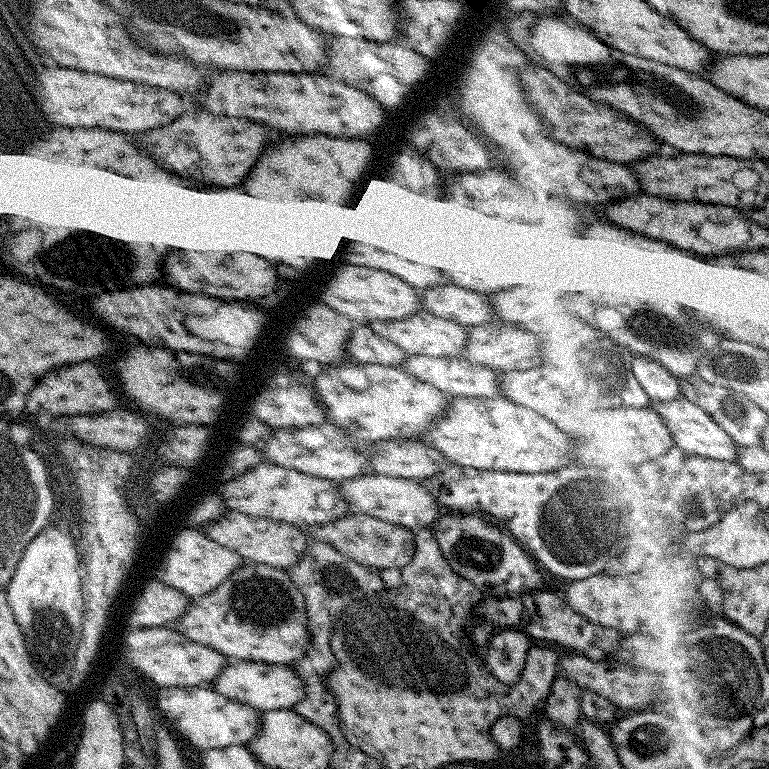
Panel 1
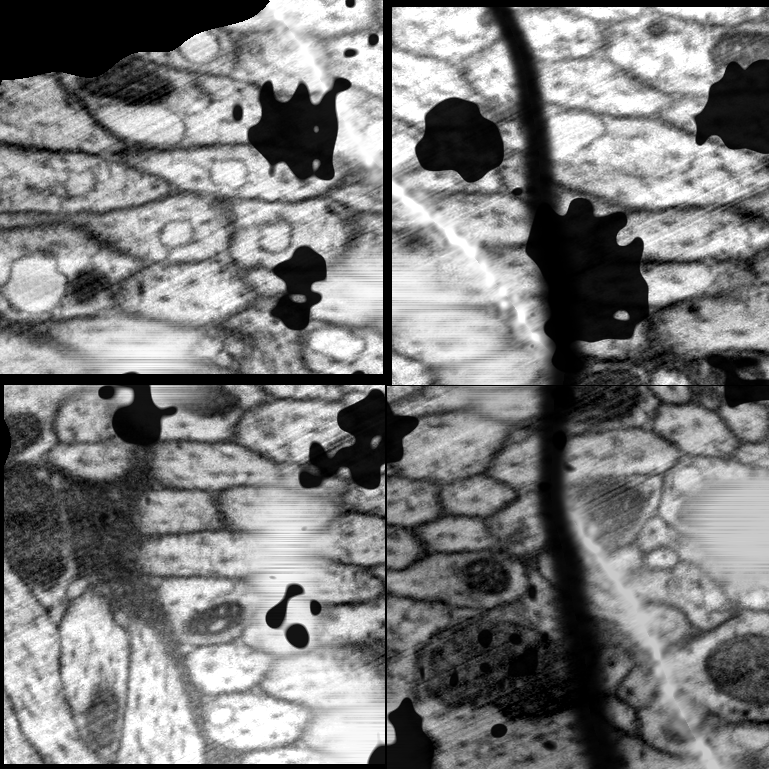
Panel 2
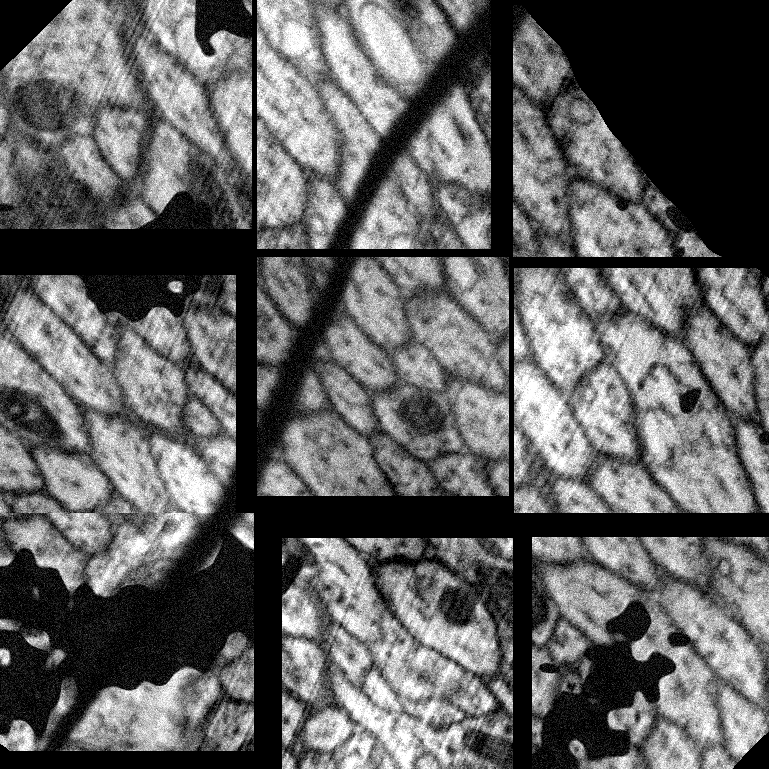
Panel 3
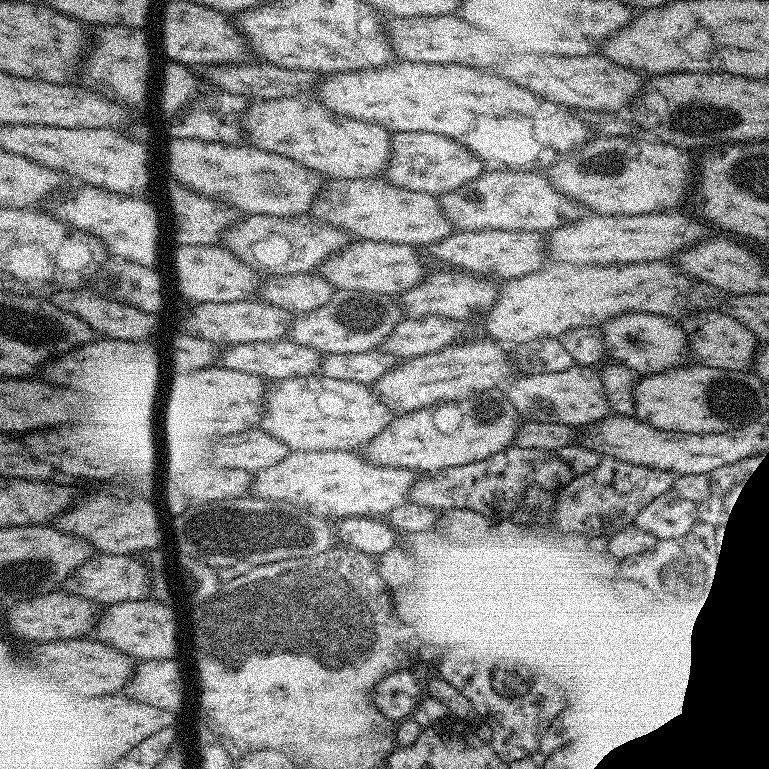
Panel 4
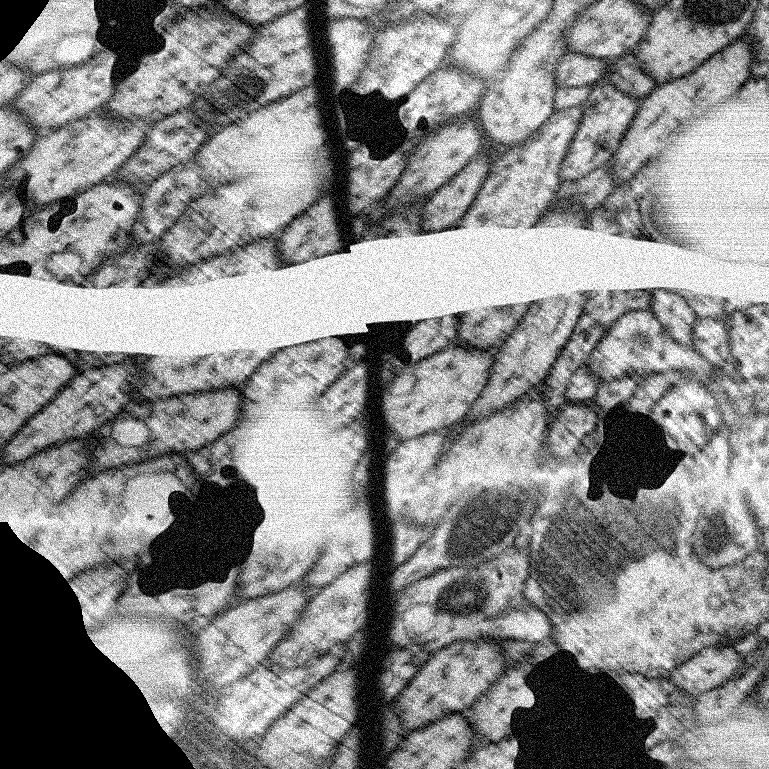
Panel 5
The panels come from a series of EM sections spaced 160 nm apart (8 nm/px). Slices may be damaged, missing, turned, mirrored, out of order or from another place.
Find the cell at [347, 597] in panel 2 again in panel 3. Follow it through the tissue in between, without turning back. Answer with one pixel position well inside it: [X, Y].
[121, 452]

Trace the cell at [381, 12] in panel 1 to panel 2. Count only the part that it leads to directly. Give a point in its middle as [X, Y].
[291, 66]

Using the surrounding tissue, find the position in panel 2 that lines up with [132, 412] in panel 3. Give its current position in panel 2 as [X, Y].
[243, 545]

